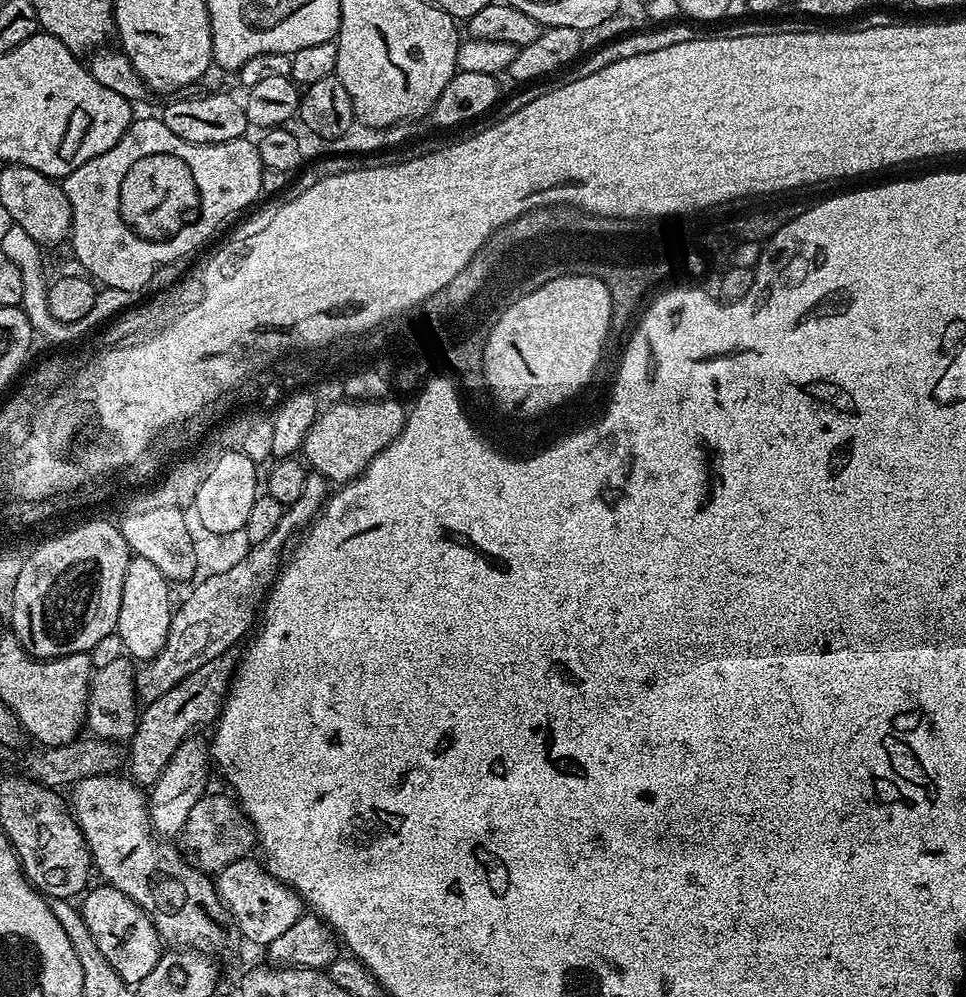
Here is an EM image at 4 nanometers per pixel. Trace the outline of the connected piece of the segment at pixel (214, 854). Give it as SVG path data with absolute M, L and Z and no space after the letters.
M214 792L194 802L194 810L190 810L182 833L183 851L195 867L209 874L222 871L230 862L245 859L251 853L248 851L252 847L255 849L258 844L256 829L241 808L239 799L232 794L227 796L224 792Z

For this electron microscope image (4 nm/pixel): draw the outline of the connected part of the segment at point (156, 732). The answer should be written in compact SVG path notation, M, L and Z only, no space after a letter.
M232 654L214 658L206 662L206 666L198 666L198 670L194 670L194 674L186 677L181 684L166 690L162 698L143 705L136 721L136 733L130 741L132 753L126 756L126 764L132 767L131 779L144 786L159 780L164 767L180 748L180 743L189 739L199 724L211 725L219 717L237 667L237 657L232 657Z

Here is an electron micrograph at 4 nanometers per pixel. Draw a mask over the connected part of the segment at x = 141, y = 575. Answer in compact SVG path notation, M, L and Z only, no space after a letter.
M133 555L129 559L123 576L122 603L115 633L120 637L123 649L133 659L152 659L165 645L174 611L169 588L170 582L154 563L138 555Z

